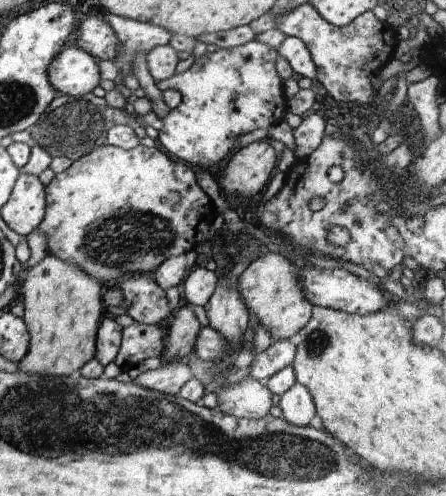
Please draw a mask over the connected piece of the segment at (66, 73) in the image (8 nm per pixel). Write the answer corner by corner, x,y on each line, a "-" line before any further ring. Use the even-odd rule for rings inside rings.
63,48
47,68
49,84
59,95
83,96
101,82
97,59
80,48

